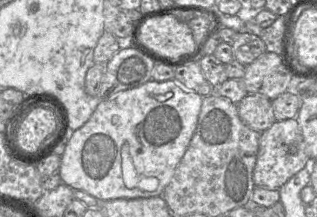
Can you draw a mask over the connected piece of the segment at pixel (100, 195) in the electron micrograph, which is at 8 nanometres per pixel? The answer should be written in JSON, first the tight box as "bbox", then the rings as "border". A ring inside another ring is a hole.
{"bbox":[58,80,202,201],"border":[[[150,80],[138,87],[115,93],[108,98],[103,99],[91,115],[90,119],[81,128],[73,132],[66,144],[65,151],[61,156],[60,168],[58,170],[62,183],[74,190],[84,191],[100,201],[159,197],[173,177],[175,169],[186,152],[196,130],[202,100],[202,96],[191,90],[186,90],[175,80],[164,82]]]}

